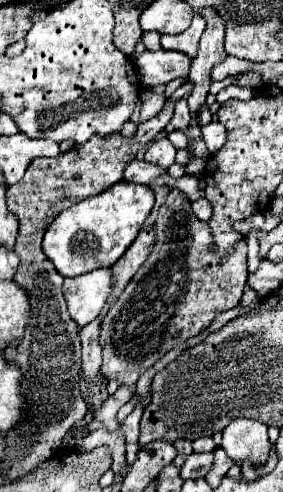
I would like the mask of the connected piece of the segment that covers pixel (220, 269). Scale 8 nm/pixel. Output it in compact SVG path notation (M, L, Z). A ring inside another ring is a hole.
M176 187L170 191L166 203L158 211L156 233L158 233L156 245L148 255L146 263L138 269L134 279L126 285L124 293L110 307L108 315L102 321L102 335L100 335L100 345L104 351L102 373L108 381L118 379L120 385L128 385L128 387L134 387L138 377L148 367L152 367L158 359L162 359L172 347L184 343L186 339L206 329L218 313L236 307L240 303L246 285L246 241L240 241L234 253L220 259L214 253L210 227L204 221L196 219L188 197Z

